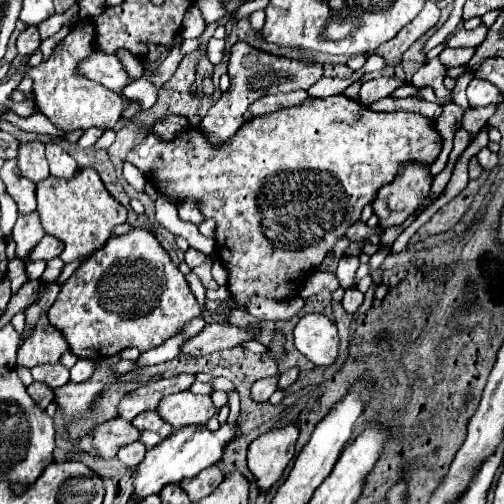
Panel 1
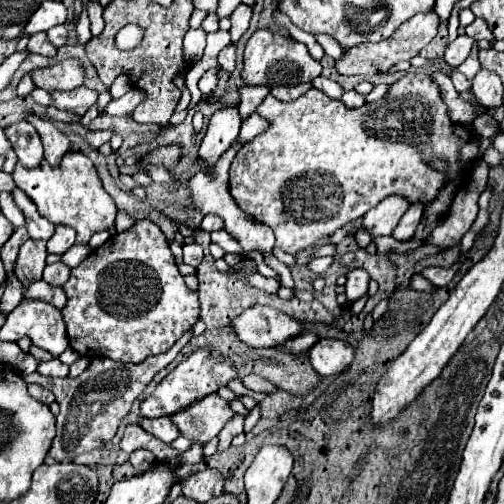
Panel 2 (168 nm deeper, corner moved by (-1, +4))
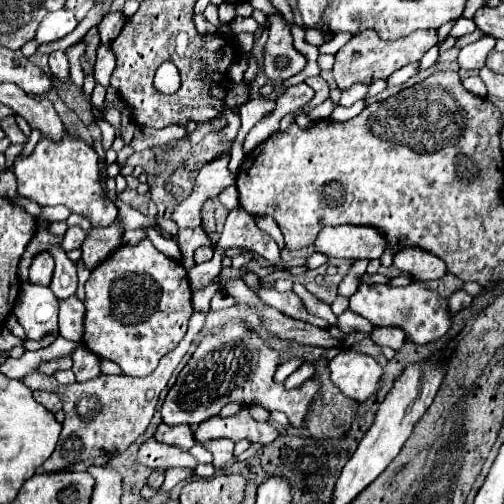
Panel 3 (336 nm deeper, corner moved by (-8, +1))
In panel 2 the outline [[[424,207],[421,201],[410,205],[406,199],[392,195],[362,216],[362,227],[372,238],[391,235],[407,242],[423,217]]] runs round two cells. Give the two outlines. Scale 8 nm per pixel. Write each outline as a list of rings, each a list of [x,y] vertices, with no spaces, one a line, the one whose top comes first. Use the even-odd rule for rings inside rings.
[[[398,195],[386,197],[362,216],[362,227],[372,238],[390,236],[409,208],[410,202]]]
[[[421,201],[410,205],[407,212],[401,216],[399,224],[395,226],[395,230],[392,232],[391,236],[396,240],[407,242],[413,237],[416,227],[418,226],[421,218],[423,217],[424,205]]]

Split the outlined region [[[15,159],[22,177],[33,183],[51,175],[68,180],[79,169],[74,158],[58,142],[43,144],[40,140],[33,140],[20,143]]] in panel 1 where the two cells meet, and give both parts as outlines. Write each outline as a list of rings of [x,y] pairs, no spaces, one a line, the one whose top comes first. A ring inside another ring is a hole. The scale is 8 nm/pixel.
[[[40,140],[20,143],[15,159],[22,177],[28,178],[33,183],[38,183],[51,176],[45,157],[45,144]]]
[[[58,142],[45,144],[45,157],[48,161],[50,175],[55,178],[68,180],[79,169],[74,158]]]

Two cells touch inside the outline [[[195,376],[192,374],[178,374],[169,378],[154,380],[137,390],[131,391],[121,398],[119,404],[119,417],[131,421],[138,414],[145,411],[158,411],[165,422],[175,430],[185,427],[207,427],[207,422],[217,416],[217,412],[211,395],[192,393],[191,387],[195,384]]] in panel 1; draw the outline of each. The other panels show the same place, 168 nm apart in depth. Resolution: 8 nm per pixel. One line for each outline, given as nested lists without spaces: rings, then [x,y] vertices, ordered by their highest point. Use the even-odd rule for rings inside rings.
[[[181,373],[177,376],[154,380],[131,391],[121,398],[119,417],[131,421],[142,412],[157,411],[162,398],[191,390],[192,385],[195,384],[194,377],[192,374]]]
[[[185,390],[162,398],[157,411],[175,431],[185,427],[207,427],[207,422],[217,416],[219,410],[216,409],[211,395]]]

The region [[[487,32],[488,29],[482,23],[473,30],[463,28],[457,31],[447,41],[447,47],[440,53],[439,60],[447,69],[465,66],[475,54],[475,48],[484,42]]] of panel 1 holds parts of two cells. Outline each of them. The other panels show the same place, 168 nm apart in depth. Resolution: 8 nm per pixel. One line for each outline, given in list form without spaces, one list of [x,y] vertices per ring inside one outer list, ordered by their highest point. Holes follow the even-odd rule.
[[[480,24],[477,28],[473,30],[468,30],[466,28],[457,31],[453,36],[447,41],[448,48],[477,48],[487,35],[488,29],[484,26],[484,24]]]
[[[444,48],[444,51],[440,53],[439,60],[442,64],[444,64],[445,68],[452,68],[452,67],[459,67],[459,66],[465,66],[468,61],[470,61],[470,58],[472,58],[472,55],[475,54],[475,49],[470,48]]]

